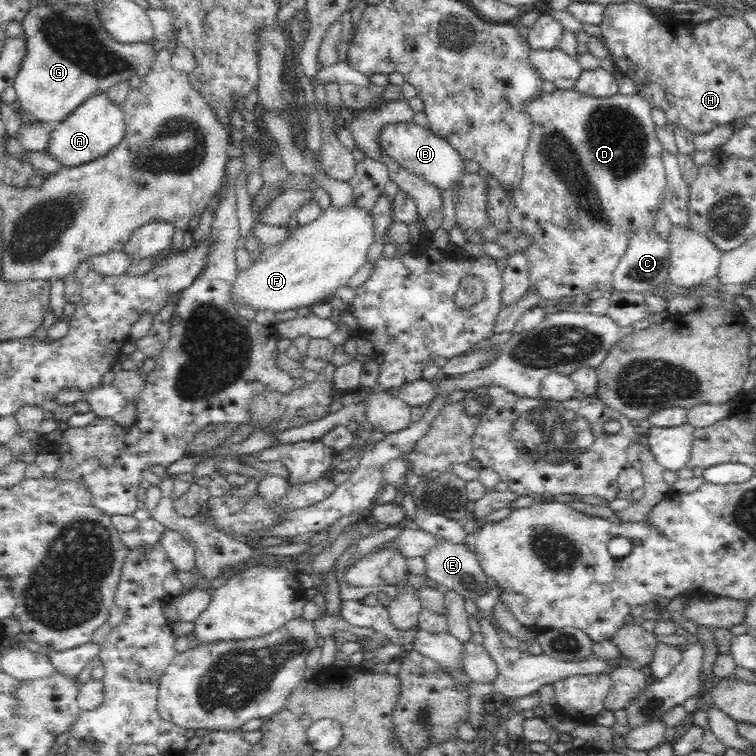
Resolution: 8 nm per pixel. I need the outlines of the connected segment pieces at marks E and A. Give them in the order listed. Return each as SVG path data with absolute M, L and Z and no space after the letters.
M440 540L436 544L432 544L422 554L422 557L426 567L424 576L426 576L429 583L445 586L464 599L472 601L476 601L485 594L484 588L486 588L489 578L484 575L484 571L478 565L477 558L474 556L474 553L468 550L466 545Z
M98 93L84 101L64 122L53 126L45 150L64 168L76 168L105 156L114 146L120 145L124 128L121 107L112 103L106 93Z

